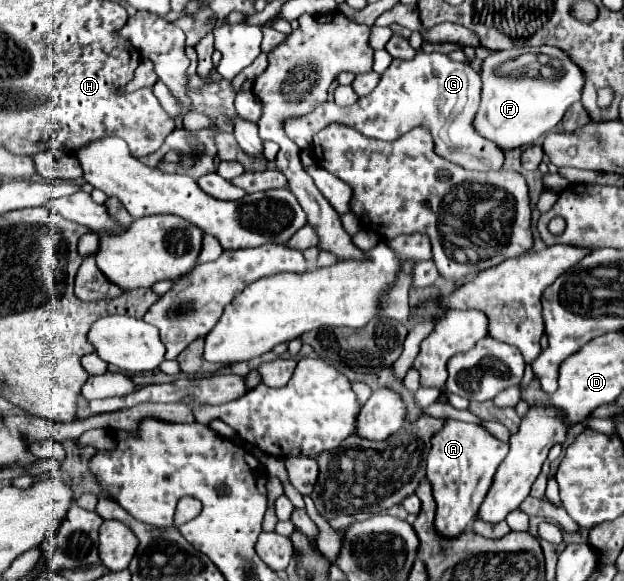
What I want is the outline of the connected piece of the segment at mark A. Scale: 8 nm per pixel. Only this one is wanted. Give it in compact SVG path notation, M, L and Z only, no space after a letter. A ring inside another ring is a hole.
M448 419L442 431L432 437L432 449L428 455L426 479L432 485L436 499L436 531L444 537L456 537L474 521L500 461L508 453L508 443L490 435L484 427L464 421Z

